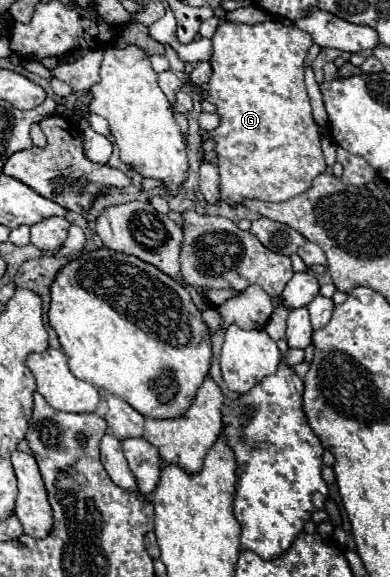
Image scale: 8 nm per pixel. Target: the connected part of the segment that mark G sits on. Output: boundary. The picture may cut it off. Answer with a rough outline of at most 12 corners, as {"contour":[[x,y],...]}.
{"contour":[[212,36],[220,194],[286,202],[326,170],[312,36]]}

